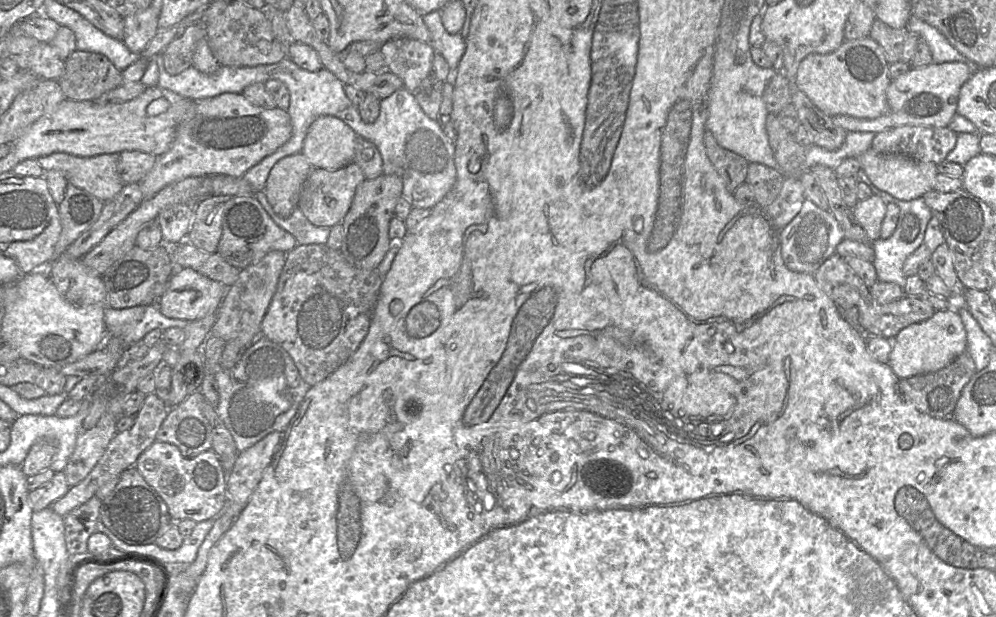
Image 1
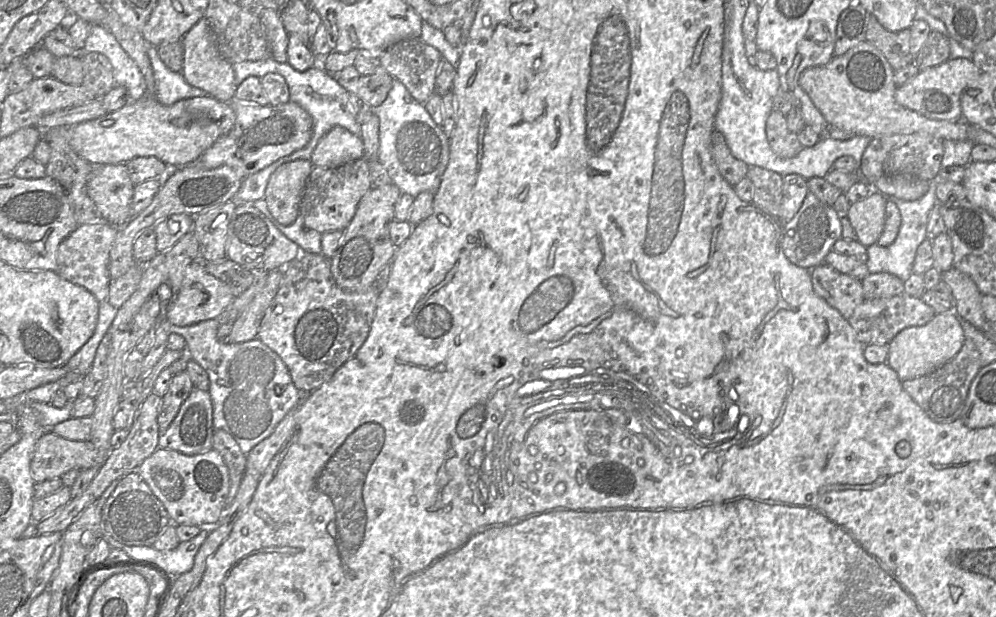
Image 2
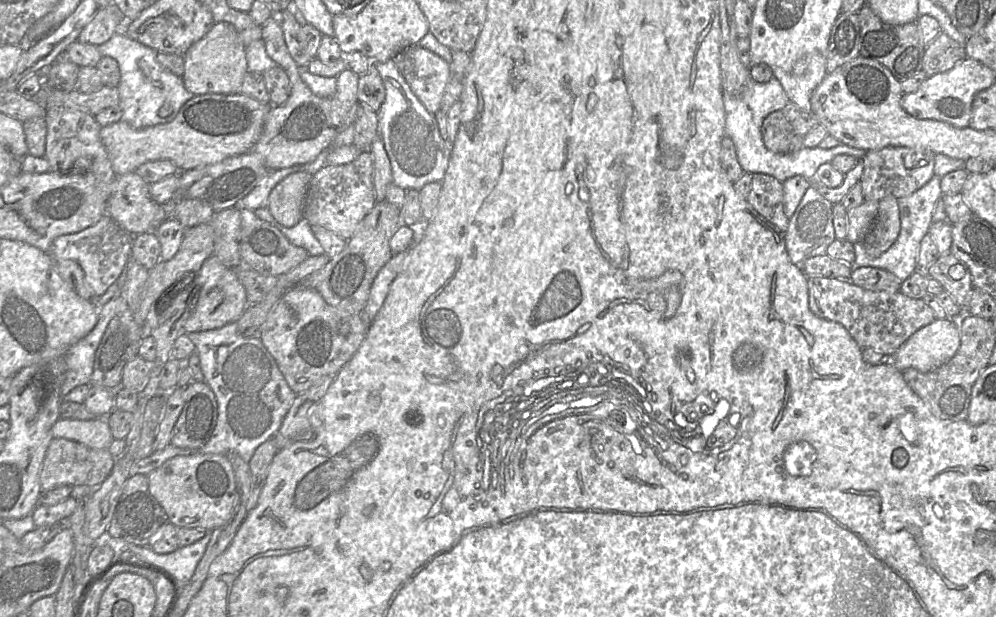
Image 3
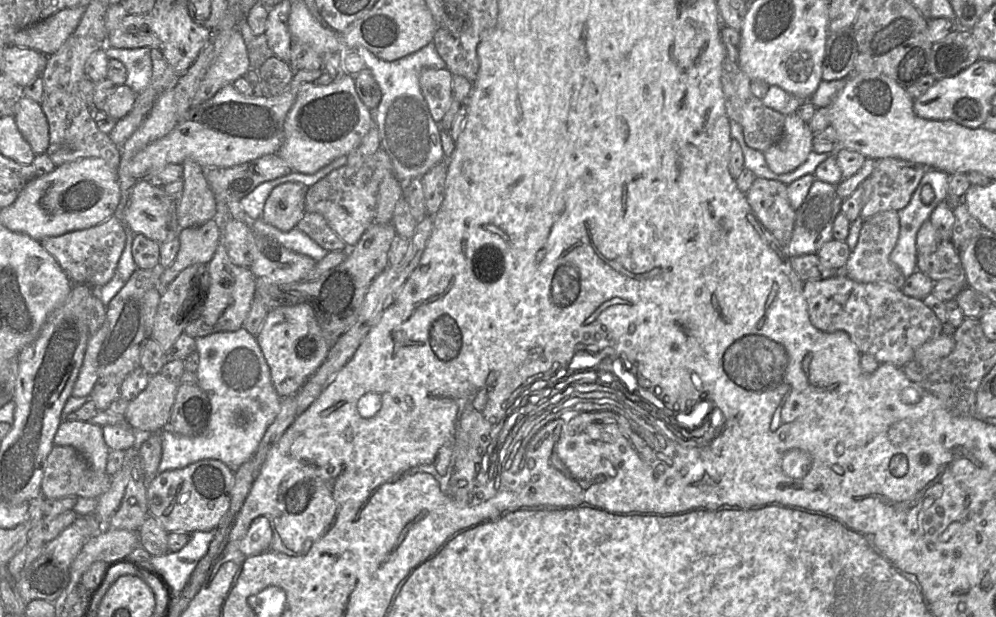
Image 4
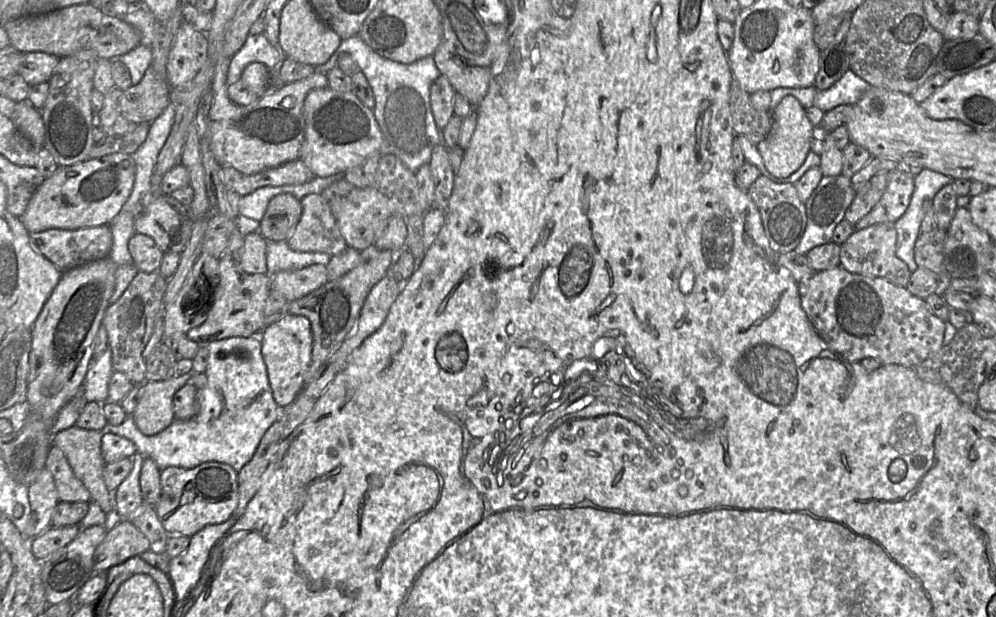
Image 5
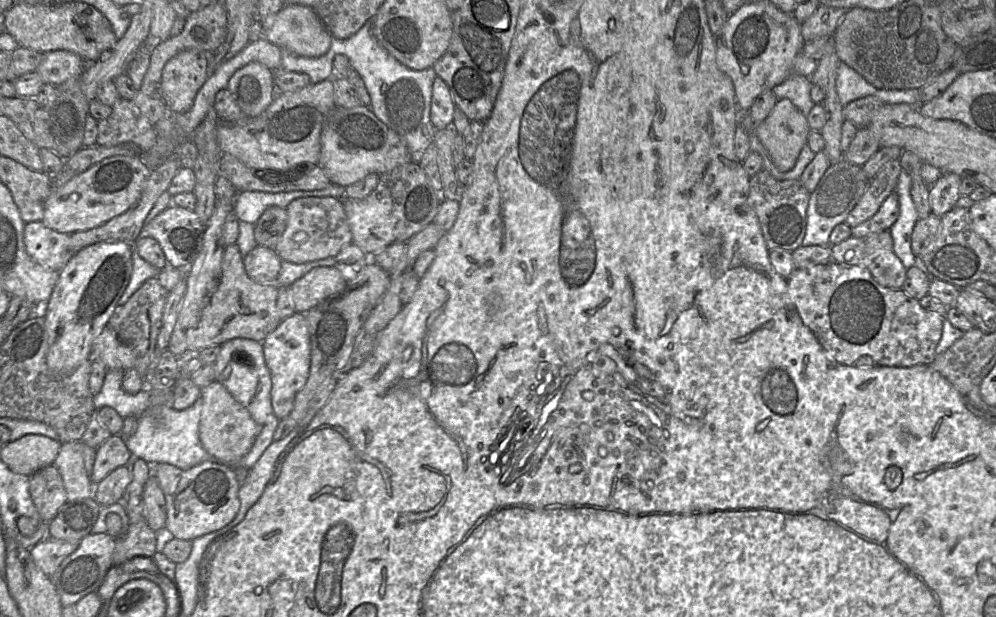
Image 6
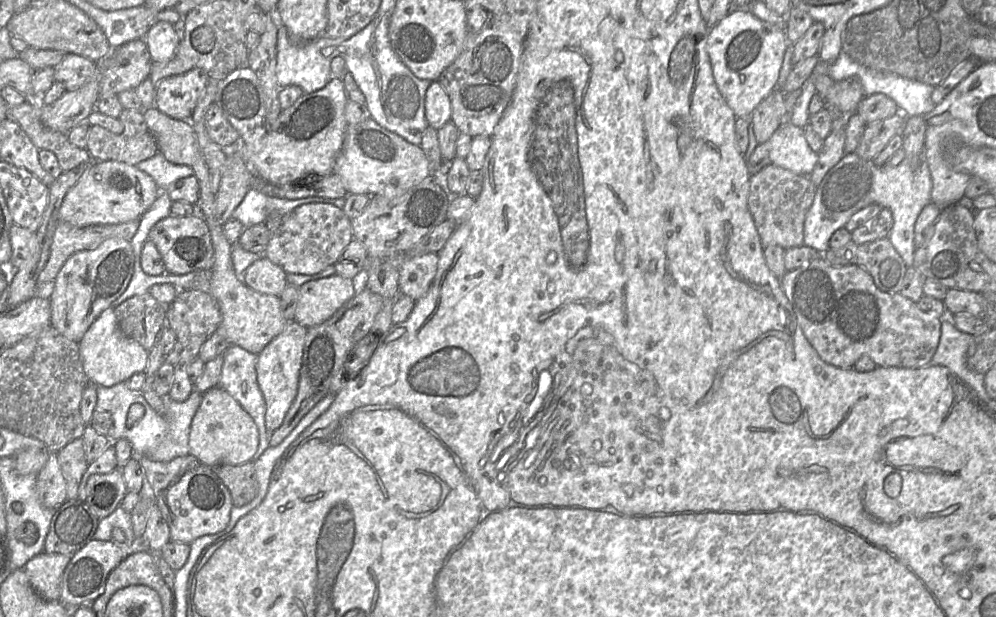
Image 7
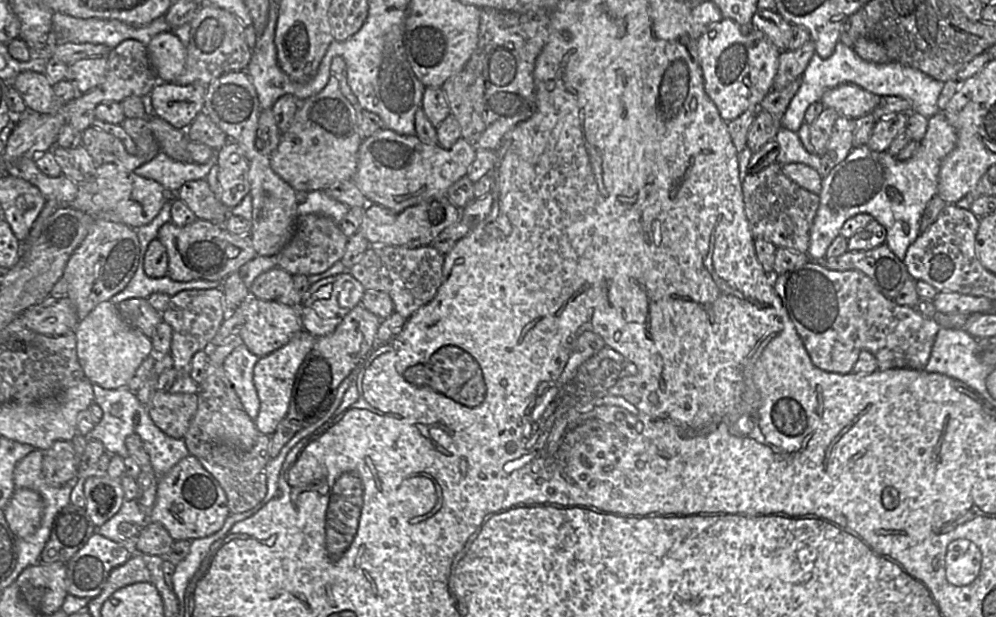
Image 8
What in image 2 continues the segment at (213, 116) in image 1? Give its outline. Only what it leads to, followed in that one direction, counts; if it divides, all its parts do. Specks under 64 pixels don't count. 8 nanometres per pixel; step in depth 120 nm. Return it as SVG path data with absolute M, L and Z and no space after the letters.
M233 99L230 103L236 115L234 126L192 164L206 169L227 165L234 168L242 177L247 177L303 148L312 136L312 117L295 102L261 106Z

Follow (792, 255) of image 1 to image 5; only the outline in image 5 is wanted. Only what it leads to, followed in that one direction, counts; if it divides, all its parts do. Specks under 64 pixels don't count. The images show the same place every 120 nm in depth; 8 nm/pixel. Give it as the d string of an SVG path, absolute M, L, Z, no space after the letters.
M843 174L823 176L805 202L807 223L802 238L794 251L805 255L812 248L831 242L834 229L844 219L845 212L855 198L856 192L850 178Z

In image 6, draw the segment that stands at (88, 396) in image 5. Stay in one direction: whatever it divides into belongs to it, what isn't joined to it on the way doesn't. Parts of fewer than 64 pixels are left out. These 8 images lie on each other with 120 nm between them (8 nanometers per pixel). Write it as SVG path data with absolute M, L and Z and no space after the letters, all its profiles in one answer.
M107 370L99 393L93 396L95 410L103 406L115 409L124 419L128 416L139 418L150 408L151 390L144 388L136 394L127 393L122 388L122 377L125 370Z

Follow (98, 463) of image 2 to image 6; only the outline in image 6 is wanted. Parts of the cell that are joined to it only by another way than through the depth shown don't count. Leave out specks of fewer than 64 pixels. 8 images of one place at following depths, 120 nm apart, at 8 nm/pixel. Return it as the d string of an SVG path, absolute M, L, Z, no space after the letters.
M80 441L61 444L53 465L62 476L67 501L93 497L95 485L85 470Z

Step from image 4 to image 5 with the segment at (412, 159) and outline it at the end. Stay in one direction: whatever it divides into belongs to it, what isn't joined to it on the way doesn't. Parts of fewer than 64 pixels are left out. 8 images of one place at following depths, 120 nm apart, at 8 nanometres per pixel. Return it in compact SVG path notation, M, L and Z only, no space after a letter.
M356 34L342 40L329 60L315 66L315 71L328 73L337 65L341 53L352 56L372 87L375 96L374 116L384 137L382 155L396 155L415 173L422 165L429 164L433 148L442 139L442 130L436 126L430 102L430 86L441 75L433 55L410 64L393 61L378 54Z

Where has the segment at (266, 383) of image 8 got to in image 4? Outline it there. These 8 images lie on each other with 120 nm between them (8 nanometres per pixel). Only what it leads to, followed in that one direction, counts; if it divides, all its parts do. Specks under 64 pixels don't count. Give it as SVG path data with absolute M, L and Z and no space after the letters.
M306 303L269 310L256 339L269 366L273 386L281 398L295 395L319 369L330 350L313 308Z

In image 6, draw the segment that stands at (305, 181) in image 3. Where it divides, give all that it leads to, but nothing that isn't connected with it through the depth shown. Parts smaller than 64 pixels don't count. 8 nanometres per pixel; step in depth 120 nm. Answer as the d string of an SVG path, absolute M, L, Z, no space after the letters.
M279 206L267 208L254 226L254 237L257 245L274 248L287 226L286 208Z

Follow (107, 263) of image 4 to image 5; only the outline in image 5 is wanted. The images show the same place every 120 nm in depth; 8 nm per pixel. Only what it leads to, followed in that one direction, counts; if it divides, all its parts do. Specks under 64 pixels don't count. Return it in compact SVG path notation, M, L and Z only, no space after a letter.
M105 224L75 230L47 229L30 233L30 241L36 251L52 262L61 272L66 272L108 257L113 245L113 236L109 225Z

